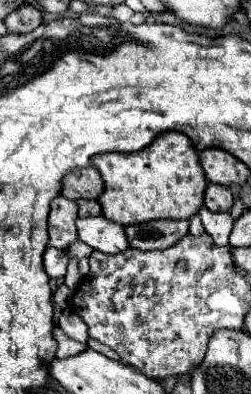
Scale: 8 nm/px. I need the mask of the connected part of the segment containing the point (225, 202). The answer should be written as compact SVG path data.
M213 183L207 185L207 191L205 191L205 207L209 211L227 213L227 211L231 211L233 201L235 201L235 197L233 197L233 193L231 193L229 187L213 185Z

